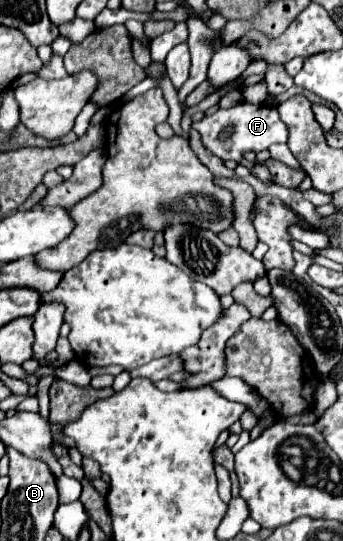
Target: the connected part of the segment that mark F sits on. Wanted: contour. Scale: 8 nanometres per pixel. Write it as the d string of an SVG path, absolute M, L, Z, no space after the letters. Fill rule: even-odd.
M241 102L241 104L237 104L229 110L219 108L215 114L205 116L201 122L193 122L193 128L201 134L203 144L213 154L217 154L221 160L235 160L235 162L241 162L243 154L249 152L249 150L251 152L261 152L261 150L267 150L273 144L283 144L287 140L287 126L281 122L277 108L271 108L267 104L255 106L255 104ZM229 124L235 126L233 136L229 140L219 140L219 132Z

